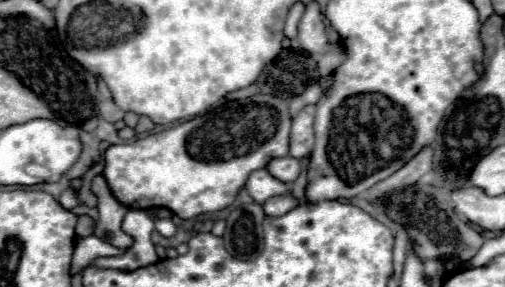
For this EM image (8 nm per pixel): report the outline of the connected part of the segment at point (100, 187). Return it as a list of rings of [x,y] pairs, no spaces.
[[[98,174],[92,180],[92,192],[98,198],[98,224],[96,224],[96,236],[118,246],[118,248],[128,248],[132,246],[132,238],[122,230],[122,220],[128,212],[126,206],[122,206],[110,192],[106,180],[102,174]]]

